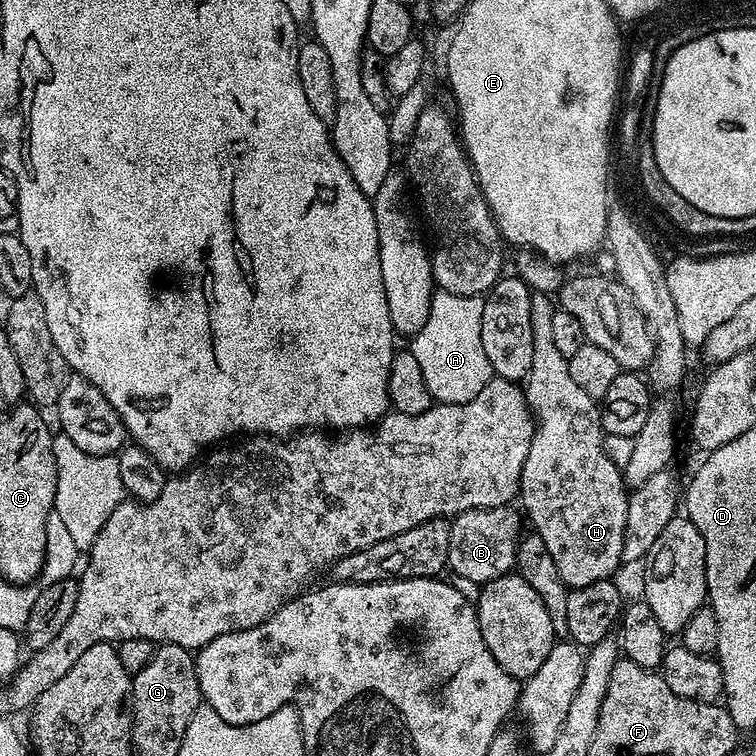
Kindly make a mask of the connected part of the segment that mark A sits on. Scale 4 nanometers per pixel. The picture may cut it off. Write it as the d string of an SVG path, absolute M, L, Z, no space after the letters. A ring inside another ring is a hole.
M439 290L432 294L430 318L426 326L411 337L410 350L418 358L426 388L437 404L470 402L494 378L486 350L482 350L482 306L484 296L463 296Z

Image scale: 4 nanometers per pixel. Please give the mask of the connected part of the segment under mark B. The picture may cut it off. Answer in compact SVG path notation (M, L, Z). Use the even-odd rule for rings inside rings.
M515 507L475 508L459 513L447 529L450 534L448 568L475 586L489 584L494 578L509 575L516 568L516 551L520 545L522 516Z

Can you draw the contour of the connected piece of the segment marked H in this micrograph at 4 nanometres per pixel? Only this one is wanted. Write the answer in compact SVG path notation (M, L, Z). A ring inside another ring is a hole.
M533 291L530 298L530 324L534 330L534 358L530 362L530 370L526 377L524 389L525 395L528 397L528 407L531 408L536 421L536 433L530 442L530 454L526 454L526 462L522 466L518 500L519 503L524 503L522 512L526 517L527 523L529 520L532 523L531 527L542 538L542 542L546 542L546 550L550 550L550 555L554 558L554 566L558 566L558 570L562 574L562 582L567 584L569 589L573 589L590 586L590 582L602 582L615 577L617 575L615 572L622 568L622 542L626 538L626 510L628 509L630 492L624 483L623 471L610 458L610 454L606 454L604 449L606 433L600 421L600 404L594 398L590 398L590 394L586 394L586 390L580 389L578 382L574 382L574 378L570 378L568 357L562 354L562 350L558 350L558 346L554 342L553 323L556 311L558 311L557 305L549 293Z

